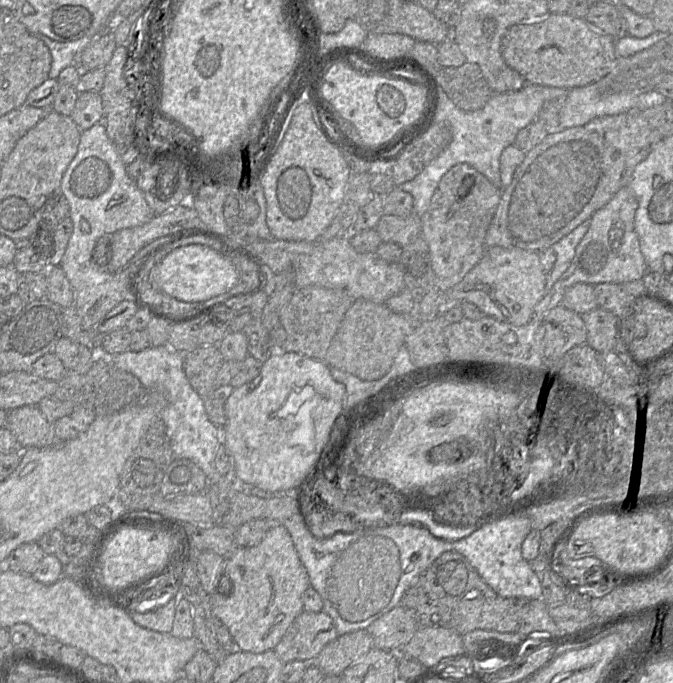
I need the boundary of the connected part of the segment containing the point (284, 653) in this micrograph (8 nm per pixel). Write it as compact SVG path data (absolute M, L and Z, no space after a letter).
M302 611L274 652L283 664L294 660L310 663L337 637L334 621L328 614Z

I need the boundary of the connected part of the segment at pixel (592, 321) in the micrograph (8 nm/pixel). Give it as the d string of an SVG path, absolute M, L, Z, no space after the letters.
M600 307L581 314L587 329L586 344L592 347L597 353L608 353L614 351L615 322L616 317L611 312Z

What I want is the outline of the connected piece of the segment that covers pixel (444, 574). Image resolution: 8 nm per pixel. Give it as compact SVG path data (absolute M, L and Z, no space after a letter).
M446 551L440 555L416 580L416 582L406 591L405 595L401 600L402 606L407 608L412 612L414 617L418 621L418 627L420 626L442 626L446 628L451 628L457 631L461 636L472 632L474 630L489 630L497 631L500 633L506 632L516 632L518 626L521 623L522 619L525 617L526 613L529 611L529 604L531 600L528 598L502 598L495 591L493 591L486 582L480 577L476 569L469 563L469 561L460 553L456 551Z

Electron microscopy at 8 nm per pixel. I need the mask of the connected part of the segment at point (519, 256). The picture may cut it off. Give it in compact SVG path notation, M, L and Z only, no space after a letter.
M489 247L474 268L458 284L446 292L441 291L441 296L447 305L470 302L487 316L514 326L523 326L529 322L536 305L547 293L547 274L537 252Z

